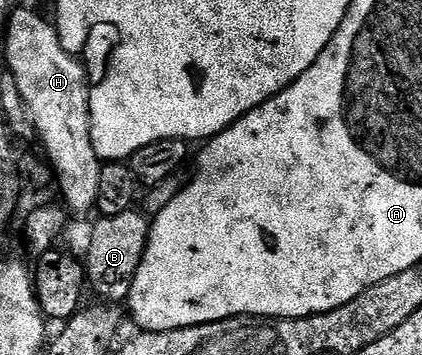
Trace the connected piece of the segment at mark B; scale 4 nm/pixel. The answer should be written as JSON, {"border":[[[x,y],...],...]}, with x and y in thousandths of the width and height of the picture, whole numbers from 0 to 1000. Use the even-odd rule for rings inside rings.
{"border":[[[329,586],[287,597],[287,608],[237,611],[232,623],[216,648],[216,685],[206,693],[206,727],[201,724],[206,794],[213,814],[218,806],[244,837],[237,842],[246,854],[291,856],[308,842],[325,755],[334,755],[358,625],[351,606]]]}

